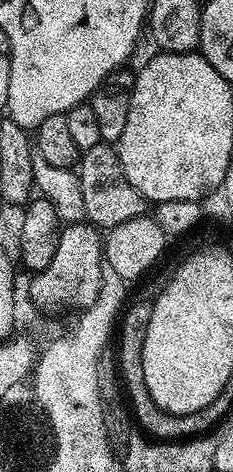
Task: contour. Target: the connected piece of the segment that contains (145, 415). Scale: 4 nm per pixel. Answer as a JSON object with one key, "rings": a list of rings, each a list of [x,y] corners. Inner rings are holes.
{"rings":[[[151,301],[138,302],[123,311],[118,324],[118,366],[122,372],[124,386],[130,400],[132,412],[139,424],[139,429],[145,435],[155,438],[157,441],[175,442],[190,437],[198,437],[214,429],[211,424],[200,424],[200,428],[188,428],[192,424],[192,416],[172,416],[168,412],[161,411],[153,399],[148,396],[145,390],[145,374],[142,371],[141,346],[142,338],[146,334],[146,326],[150,322],[152,313]]]}

